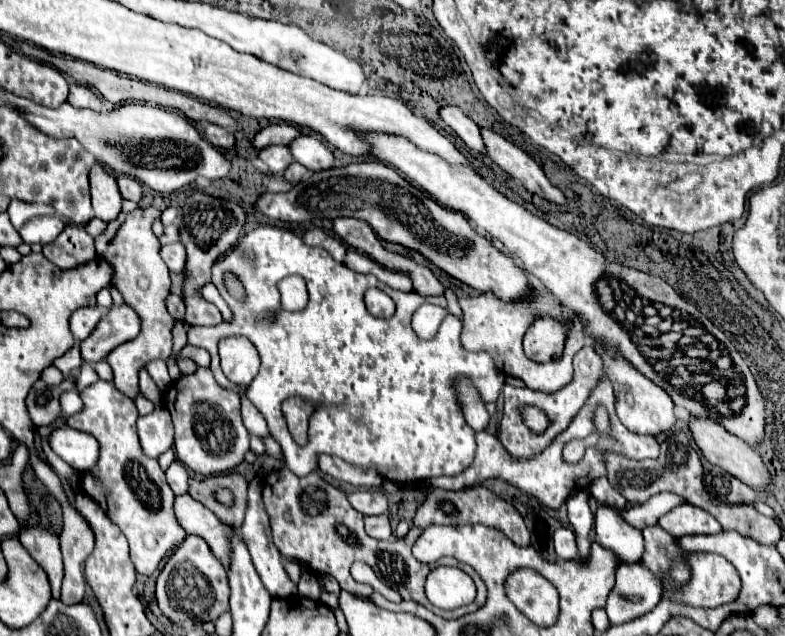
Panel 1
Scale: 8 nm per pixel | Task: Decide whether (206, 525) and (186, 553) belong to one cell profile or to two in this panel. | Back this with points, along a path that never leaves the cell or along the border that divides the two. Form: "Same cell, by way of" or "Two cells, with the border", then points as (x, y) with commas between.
Two cells, with the border (187, 534), (203, 537), (212, 553), (227, 570)

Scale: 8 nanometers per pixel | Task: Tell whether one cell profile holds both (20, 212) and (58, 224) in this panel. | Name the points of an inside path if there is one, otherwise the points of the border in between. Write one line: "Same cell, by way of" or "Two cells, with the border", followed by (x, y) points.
Two cells, with the border (18, 230), (22, 229), (22, 227), (26, 223), (28, 223), (28, 221), (31, 221), (36, 217), (54, 216), (57, 214)

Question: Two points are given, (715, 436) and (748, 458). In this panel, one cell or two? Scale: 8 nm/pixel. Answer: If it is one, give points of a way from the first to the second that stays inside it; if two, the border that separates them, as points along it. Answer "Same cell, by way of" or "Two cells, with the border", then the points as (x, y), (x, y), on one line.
Same cell, by way of (732, 447)

